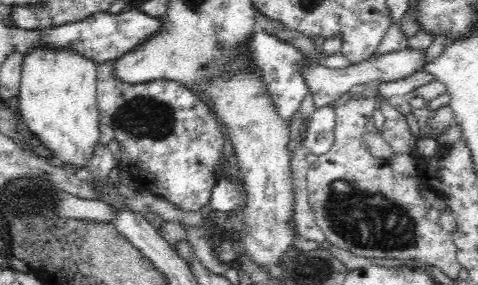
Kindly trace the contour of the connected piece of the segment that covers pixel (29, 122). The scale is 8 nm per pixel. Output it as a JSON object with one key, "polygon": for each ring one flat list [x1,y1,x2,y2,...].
{"polygon":[[38,45,23,59,19,111,24,126,58,157,60,164,84,168,99,142,97,64,70,49]]}

